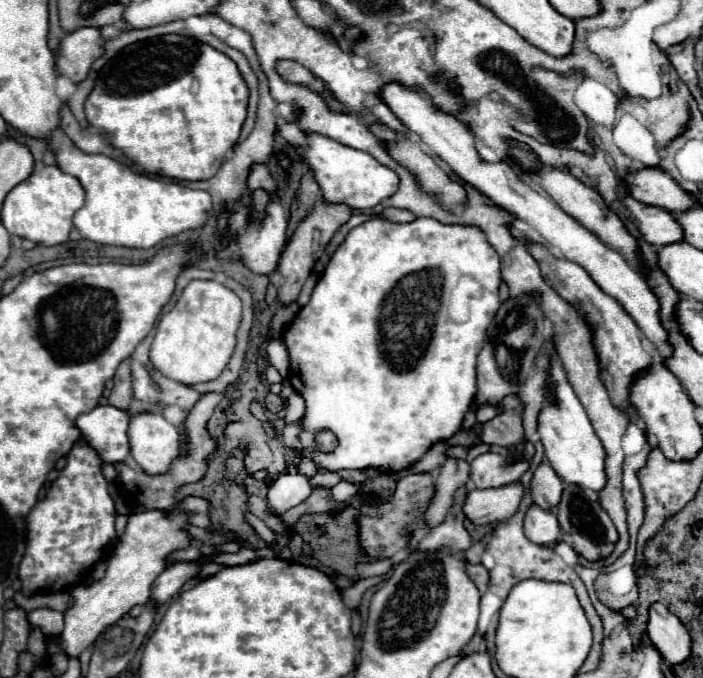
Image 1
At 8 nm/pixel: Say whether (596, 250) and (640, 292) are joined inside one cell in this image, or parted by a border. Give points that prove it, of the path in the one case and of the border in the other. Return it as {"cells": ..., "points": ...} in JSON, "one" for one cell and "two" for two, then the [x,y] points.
{"cells":"one","points":[[594,258]]}

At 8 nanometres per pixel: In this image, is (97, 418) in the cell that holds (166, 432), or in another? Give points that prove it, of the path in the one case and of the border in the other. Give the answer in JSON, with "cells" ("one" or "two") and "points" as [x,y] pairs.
{"cells":"two","points":[[129,456],[130,444],[128,441],[128,425],[130,412]]}

